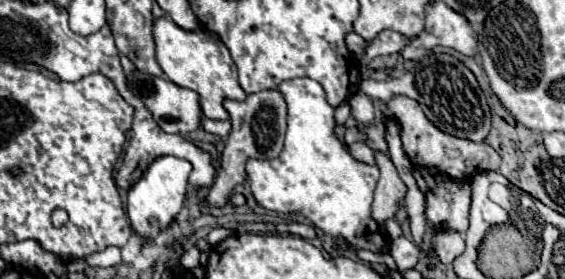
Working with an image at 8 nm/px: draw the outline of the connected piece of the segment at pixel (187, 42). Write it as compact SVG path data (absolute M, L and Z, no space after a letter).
M159 18L153 24L153 36L157 46L157 62L163 68L165 76L189 90L195 90L201 96L201 108L205 118L211 120L229 120L227 110L223 108L225 100L243 100L247 94L237 82L237 68L229 56L227 46L219 40L217 34L209 30L187 32L179 28L171 18Z

